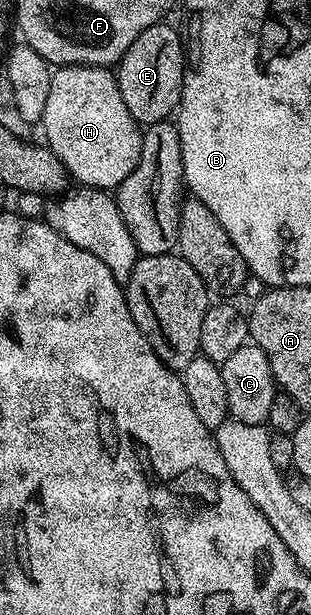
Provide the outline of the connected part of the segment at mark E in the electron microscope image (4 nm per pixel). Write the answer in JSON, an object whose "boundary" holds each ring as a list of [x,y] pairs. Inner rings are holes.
{"boundary":[[[167,22],[154,24],[149,26],[149,30],[141,30],[141,34],[137,34],[133,46],[129,46],[119,60],[117,79],[121,98],[125,98],[129,114],[133,114],[140,126],[168,119],[179,107],[185,71],[185,40],[180,33],[179,36]]]}

